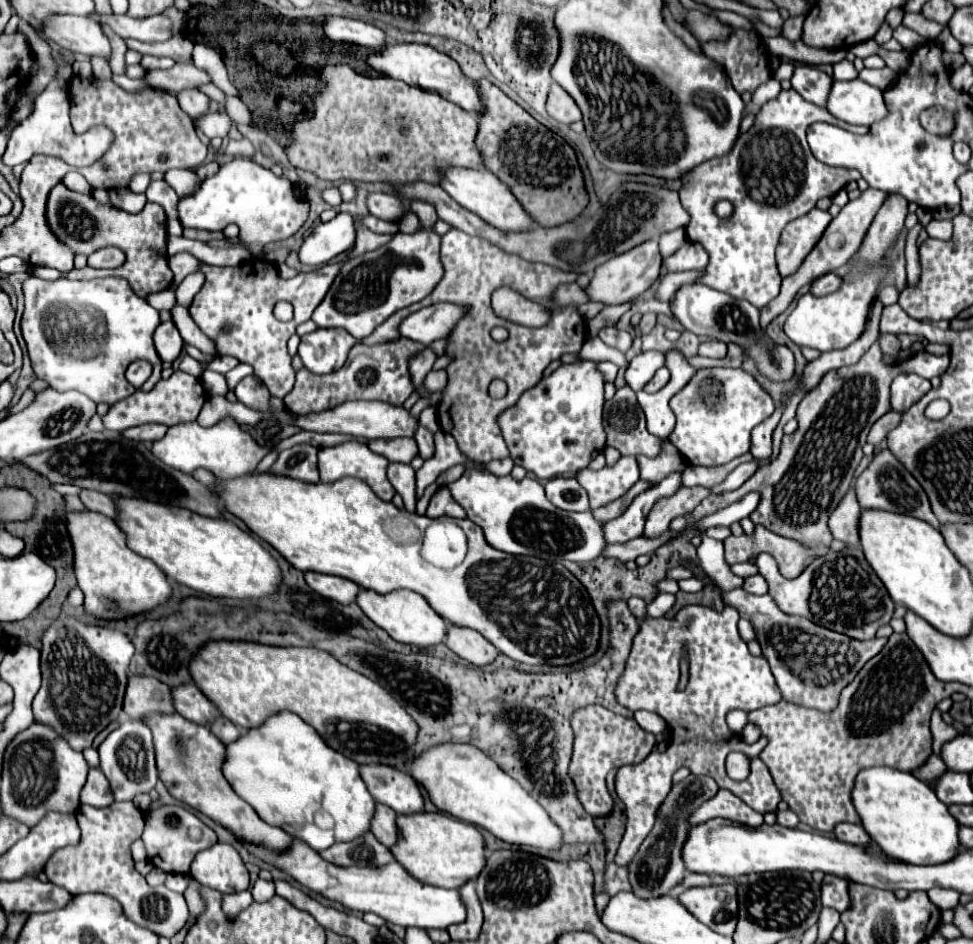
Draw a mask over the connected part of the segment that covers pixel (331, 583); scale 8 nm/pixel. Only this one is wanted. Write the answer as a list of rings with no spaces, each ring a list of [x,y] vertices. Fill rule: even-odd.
[[[304,572],[306,584],[318,592],[324,598],[336,600],[340,604],[350,604],[356,600],[358,594],[358,586],[348,580],[348,578],[340,578],[340,576],[330,576],[330,574],[318,574],[318,572]]]

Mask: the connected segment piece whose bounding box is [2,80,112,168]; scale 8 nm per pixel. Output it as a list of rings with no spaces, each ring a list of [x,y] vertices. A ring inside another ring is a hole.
[[[57,80],[54,87],[51,83],[49,90],[44,90],[36,98],[34,112],[14,128],[14,132],[8,140],[6,154],[2,156],[6,166],[24,164],[36,154],[46,154],[46,156],[56,156],[56,158],[64,160],[66,164],[70,164],[74,168],[82,168],[82,166],[92,166],[94,162],[98,162],[104,156],[104,150],[108,150],[112,146],[112,130],[106,127],[93,127],[84,134],[74,134],[72,132],[70,116],[68,116],[68,110],[70,110],[68,90],[62,90],[64,82],[67,81]]]

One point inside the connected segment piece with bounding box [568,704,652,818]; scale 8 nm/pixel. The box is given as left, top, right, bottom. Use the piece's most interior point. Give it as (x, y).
(603, 740)

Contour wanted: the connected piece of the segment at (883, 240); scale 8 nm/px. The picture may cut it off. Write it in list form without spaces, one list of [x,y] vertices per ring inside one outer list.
[[[888,194],[882,208],[878,210],[862,246],[858,252],[860,260],[876,264],[884,258],[890,244],[896,240],[898,232],[904,228],[904,218],[908,214],[908,202],[900,194]]]

